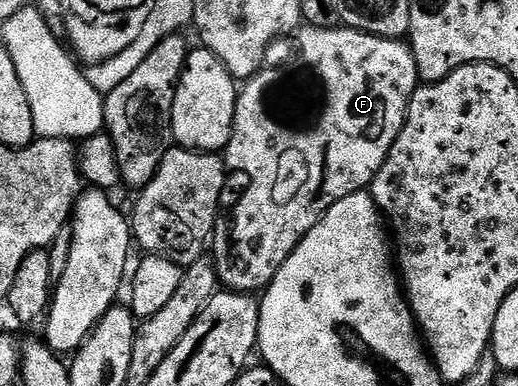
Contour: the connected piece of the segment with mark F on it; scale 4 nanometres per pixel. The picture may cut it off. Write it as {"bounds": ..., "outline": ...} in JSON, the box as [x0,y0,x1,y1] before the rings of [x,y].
{"bounds":[216,25,420,295],"outline":[[[303,25],[297,31],[297,38],[298,51],[295,52],[294,59],[283,70],[263,68],[253,78],[245,79],[244,85],[238,91],[234,127],[230,129],[230,143],[225,148],[224,161],[233,173],[235,170],[236,173],[243,174],[250,183],[247,184],[242,199],[234,206],[234,223],[230,226],[230,243],[227,244],[226,251],[219,258],[216,258],[219,283],[227,291],[236,294],[253,295],[255,292],[265,291],[271,280],[276,276],[276,272],[280,272],[284,260],[288,260],[290,253],[297,248],[300,240],[304,240],[306,233],[324,217],[328,208],[332,208],[332,204],[336,204],[336,200],[344,200],[344,196],[369,187],[380,172],[380,168],[385,164],[396,136],[400,136],[400,132],[406,123],[406,113],[410,107],[410,101],[420,85],[414,51],[410,49],[405,41],[396,38],[377,38],[364,33],[362,30],[349,28],[325,30],[324,28],[307,25]]]}

